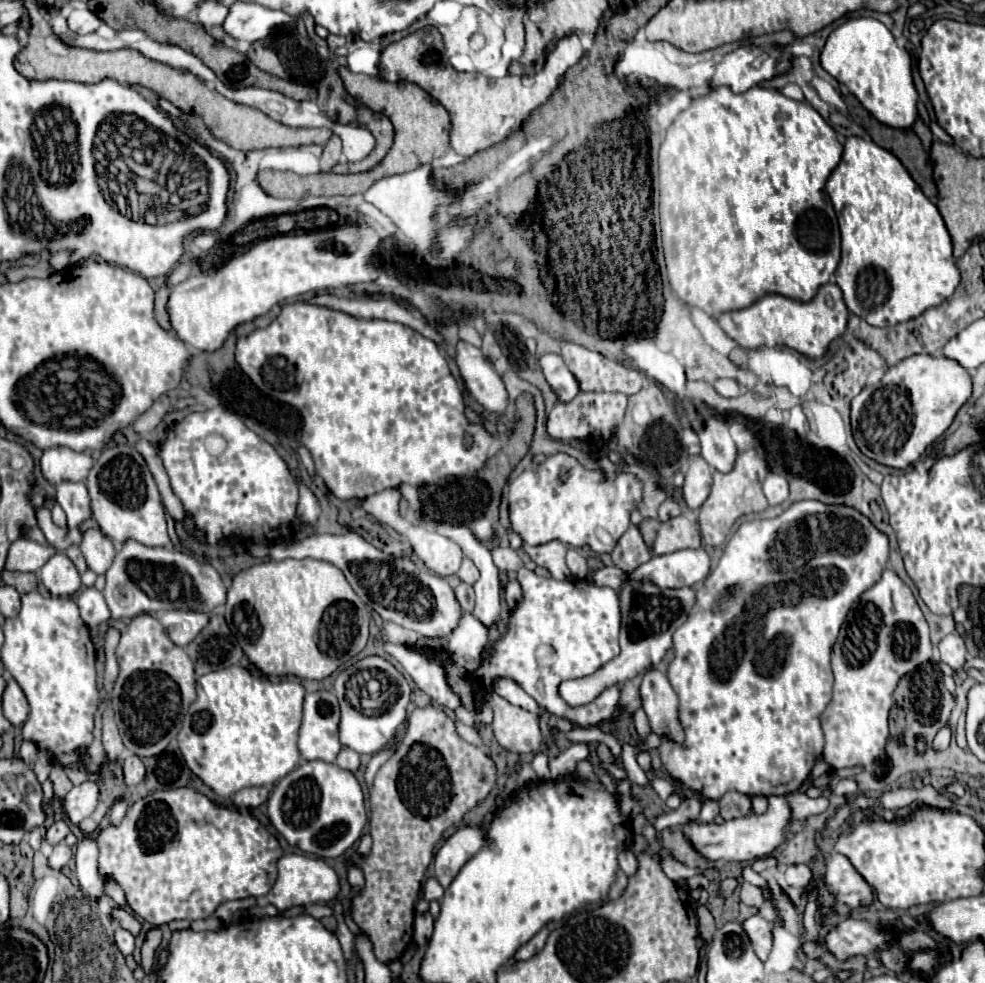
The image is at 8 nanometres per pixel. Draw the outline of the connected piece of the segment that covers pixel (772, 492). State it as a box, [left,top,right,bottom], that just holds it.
[763,474,789,506]

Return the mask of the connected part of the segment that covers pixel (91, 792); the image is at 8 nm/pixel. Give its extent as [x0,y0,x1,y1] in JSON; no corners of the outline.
[65,780,99,824]

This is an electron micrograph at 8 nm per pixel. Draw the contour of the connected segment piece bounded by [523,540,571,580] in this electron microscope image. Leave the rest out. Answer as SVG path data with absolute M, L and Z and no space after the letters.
M559 540L541 544L541 546L523 544L523 550L529 554L529 558L537 566L547 568L555 580L567 580L567 578L571 578L569 568L565 564L565 552L567 552L567 548Z

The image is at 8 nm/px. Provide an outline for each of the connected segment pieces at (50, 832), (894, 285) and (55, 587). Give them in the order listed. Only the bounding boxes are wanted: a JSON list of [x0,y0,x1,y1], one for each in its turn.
[[45,820,69,844],[827,136,959,326],[39,552,81,596]]

